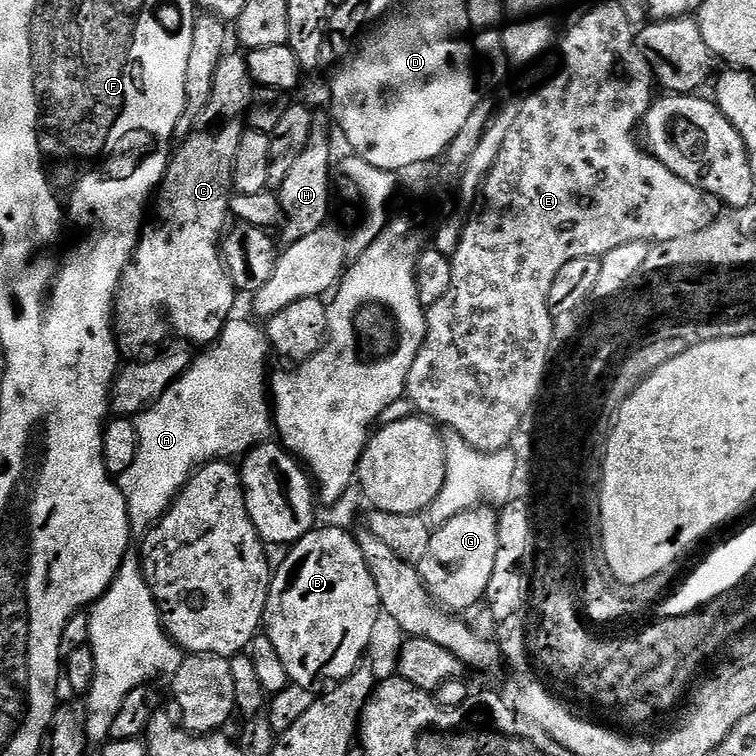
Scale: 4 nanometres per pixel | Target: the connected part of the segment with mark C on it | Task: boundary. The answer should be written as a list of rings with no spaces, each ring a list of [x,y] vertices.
[[[229,51],[218,62],[218,70],[214,70],[214,90],[210,94],[210,102],[196,119],[196,127],[191,134],[179,145],[180,149],[171,153],[168,171],[154,196],[156,209],[152,212],[152,221],[143,225],[140,242],[120,276],[114,305],[114,331],[121,353],[156,348],[166,343],[171,336],[177,336],[188,344],[211,346],[233,315],[232,307],[236,304],[238,289],[232,284],[228,269],[224,266],[221,244],[230,221],[234,154],[238,154],[238,142],[242,142],[248,109],[252,107],[254,95],[248,61],[239,51],[236,52]]]

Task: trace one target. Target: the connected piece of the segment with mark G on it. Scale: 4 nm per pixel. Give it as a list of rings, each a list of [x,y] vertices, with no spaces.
[[[491,507],[472,508],[439,525],[430,538],[430,550],[418,566],[428,593],[441,608],[452,614],[464,614],[467,608],[488,595],[490,577],[494,574],[494,558],[498,558],[499,515]]]

